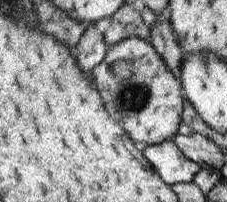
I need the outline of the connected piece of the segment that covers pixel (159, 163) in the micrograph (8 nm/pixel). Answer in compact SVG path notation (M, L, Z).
M171 140L147 146L144 150L153 173L165 184L191 183L199 169L207 169L206 164L198 164L186 159Z

